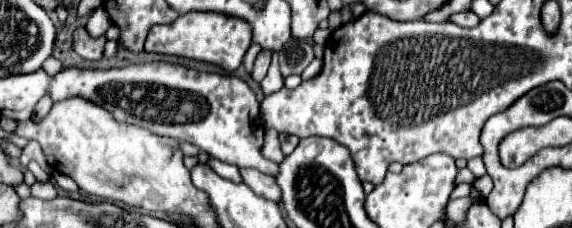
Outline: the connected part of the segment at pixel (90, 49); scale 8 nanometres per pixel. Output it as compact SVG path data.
M81 28L81 58L85 60L101 60L103 56L103 46L105 46L105 34L103 36L89 36L85 28Z

